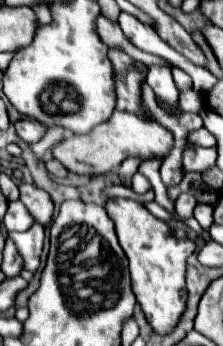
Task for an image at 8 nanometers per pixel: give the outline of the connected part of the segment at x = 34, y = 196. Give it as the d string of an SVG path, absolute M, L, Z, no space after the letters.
M19 184L19 192L21 192L21 202L27 206L31 216L45 226L53 216L51 196L45 190L37 188L35 184Z

